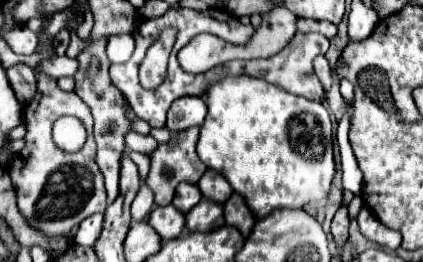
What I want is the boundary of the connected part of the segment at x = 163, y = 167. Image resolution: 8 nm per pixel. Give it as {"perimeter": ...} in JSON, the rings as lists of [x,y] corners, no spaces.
{"perimeter":[[[191,127],[191,129],[179,131],[167,143],[159,145],[155,149],[155,153],[149,155],[151,169],[149,169],[149,175],[145,179],[145,185],[153,191],[155,205],[169,205],[175,195],[175,189],[181,181],[185,181],[185,183],[197,183],[199,177],[205,173],[207,167],[201,163],[201,159],[195,153],[197,137],[199,137],[199,127]]]}

